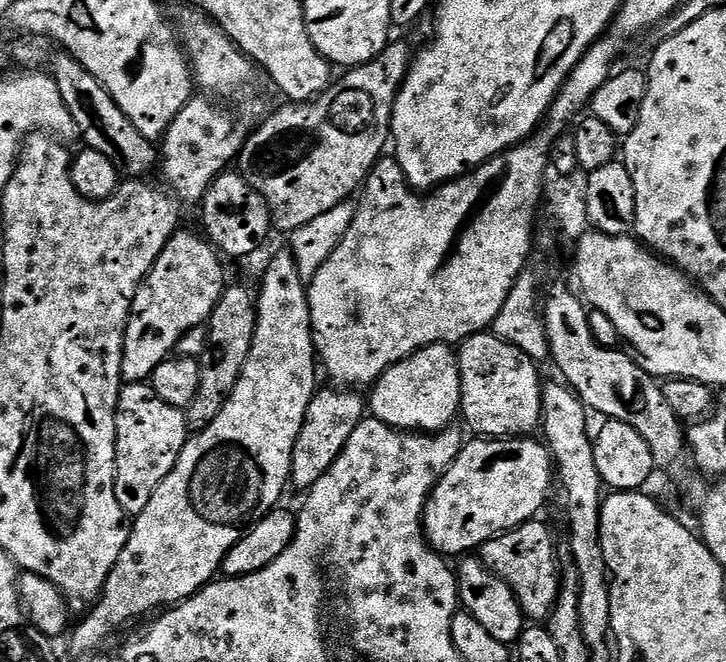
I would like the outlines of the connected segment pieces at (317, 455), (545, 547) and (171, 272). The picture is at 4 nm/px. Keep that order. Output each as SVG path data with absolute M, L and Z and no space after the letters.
M348 386L321 387L312 395L310 406L306 410L306 418L302 422L302 430L298 434L298 442L294 442L294 454L290 462L291 487L307 490L322 478L334 466L338 454L350 442L350 434L366 419L366 400L359 396L359 391Z
M540 518L527 520L514 530L488 540L478 550L478 556L495 576L510 586L529 621L547 621L556 605L562 568L559 563L556 565L556 540Z
M176 231L170 242L166 242L132 303L124 331L120 371L129 384L147 381L154 369L177 351L186 330L201 327L207 321L226 287L217 249L203 235L184 231Z

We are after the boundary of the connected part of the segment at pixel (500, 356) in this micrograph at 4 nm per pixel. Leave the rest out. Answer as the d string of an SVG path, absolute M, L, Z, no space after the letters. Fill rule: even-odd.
M488 330L463 341L458 348L458 359L462 420L476 431L473 433L477 437L524 438L540 428L542 379L536 369L537 361Z

